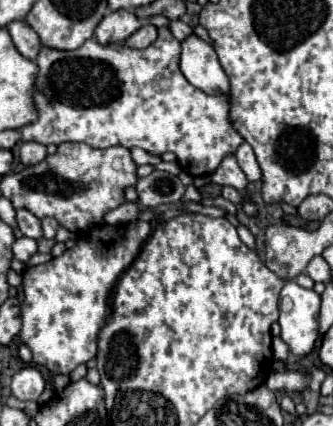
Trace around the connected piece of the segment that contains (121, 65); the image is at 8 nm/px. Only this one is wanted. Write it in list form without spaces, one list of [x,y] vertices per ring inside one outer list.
[[[158,28],[156,42],[142,50],[132,50],[124,44],[102,46],[92,38],[86,40],[78,50],[50,50],[48,46],[42,46],[36,58],[40,72],[34,86],[34,102],[40,116],[34,124],[20,128],[20,134],[26,142],[32,140],[44,146],[58,146],[62,142],[86,142],[94,148],[138,146],[150,154],[174,152],[186,174],[194,178],[212,174],[226,156],[236,152],[242,140],[228,118],[228,96],[208,96],[202,90],[190,86],[178,68],[178,58],[180,42],[170,34],[168,28]]]

